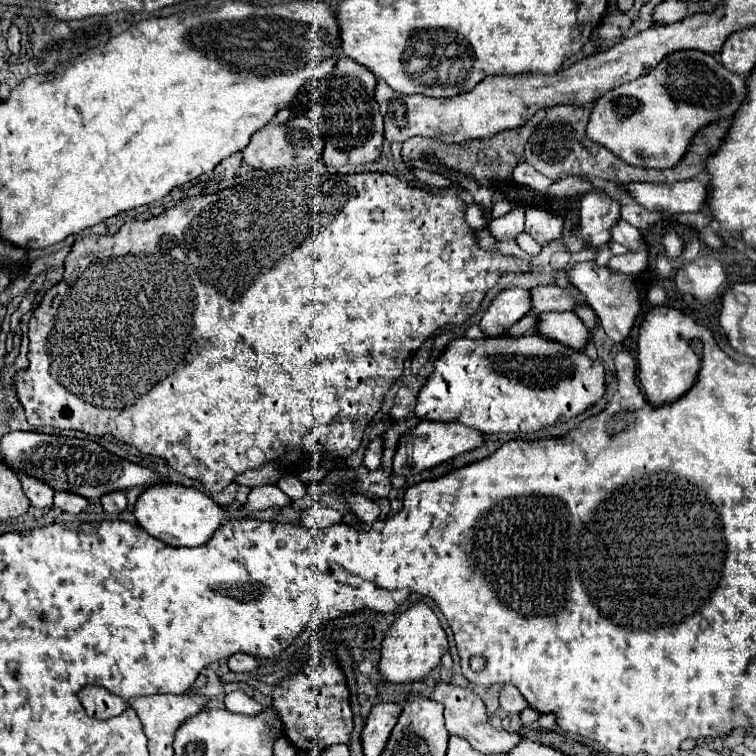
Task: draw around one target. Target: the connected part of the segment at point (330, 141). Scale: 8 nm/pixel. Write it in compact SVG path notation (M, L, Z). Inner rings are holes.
M340 57L334 73L320 81L314 81L308 89L312 103L308 117L314 125L320 125L320 133L324 133L324 163L328 167L340 167L376 161L382 153L384 141L382 115L374 99L376 77L356 61Z

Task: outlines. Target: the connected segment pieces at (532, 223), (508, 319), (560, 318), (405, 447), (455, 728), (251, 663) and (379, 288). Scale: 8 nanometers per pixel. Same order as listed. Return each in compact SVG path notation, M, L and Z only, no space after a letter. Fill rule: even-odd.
M526 207L526 233L530 233L542 247L550 245L562 235L564 217L554 215L542 207Z
M506 289L498 293L480 321L480 329L486 337L504 335L516 321L532 311L532 297L528 289Z
M574 311L538 315L536 333L544 339L560 341L560 345L568 345L576 351L582 351L592 339L592 331L582 323L582 319Z
M420 421L408 435L402 437L396 455L394 455L394 475L412 475L420 473L420 465L434 467L440 461L450 461L452 457L458 457L462 453L474 451L484 443L484 435L476 433L476 429L468 429L460 423L436 423L436 421Z
M436 683L434 693L432 693L434 701L440 701L444 707L444 719L446 719L446 729L450 735L460 735L466 741L470 741L480 753L488 753L488 755L500 755L500 753L508 753L512 747L516 747L520 743L520 735L518 733L508 733L508 731L498 731L494 727L490 727L488 723L488 715L486 715L486 705L484 701L468 687L458 687L452 683Z
M236 653L236 655L232 655L228 659L228 667L234 673L246 673L246 671L256 669L258 667L258 661L252 655L248 655L248 653Z
M322 161L320 165L314 165L310 169L304 169L304 171L276 171L278 179L252 179L252 181L246 181L242 185L236 185L236 187L230 187L230 189L224 189L220 193L214 193L214 195L200 195L200 197L190 197L190 199L184 199L180 201L178 205L174 205L172 209L168 209L166 213L150 219L150 221L128 221L124 223L118 233L114 235L84 235L84 237L78 237L76 243L72 245L70 253L66 255L66 261L64 261L64 277L60 283L56 283L52 289L48 289L48 293L42 297L40 305L34 309L34 317L30 319L28 323L28 337L30 337L30 351L28 351L28 369L26 371L20 371L16 375L16 389L18 389L18 399L26 411L26 419L30 425L34 427L42 427L42 425L48 425L48 427L58 427L58 429L76 429L76 431L84 431L88 435L114 435L118 441L130 445L130 447L136 447L140 453L146 453L146 455L156 455L156 457L162 457L168 461L168 465L172 469L176 469L178 473L190 477L190 479L198 479L204 489L208 493L218 493L222 491L228 483L232 483L236 479L236 475L248 471L248 469L260 469L262 465L266 463L276 463L280 467L280 471L284 475L288 475L288 467L290 467L290 475L300 469L316 469L322 465L322 459L324 461L334 461L334 459L346 459L348 455L352 455L358 447L360 447L360 441L362 441L362 427L366 427L370 423L370 419L380 411L382 407L382 401L384 401L384 395L386 391L394 385L396 379L402 377L402 369L404 369L404 361L426 341L430 339L436 331L446 331L448 327L454 327L454 325L462 325L466 323L474 313L476 309L480 307L484 295L498 283L498 279L504 275L504 273L512 273L512 271L522 271L522 273L528 273L532 269L530 261L522 261L518 257L510 257L510 255L502 255L498 251L488 251L488 249L482 249L480 243L478 243L478 237L474 235L474 229L468 227L468 223L464 221L464 211L466 211L466 205L464 205L464 199L460 199L458 195L436 195L428 189L422 189L422 187L416 187L416 185L410 185L402 179L398 179L396 175L390 175L390 173L350 173L350 175L340 175L332 169L328 169Z

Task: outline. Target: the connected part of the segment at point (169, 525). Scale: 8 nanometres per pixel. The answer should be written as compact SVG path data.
M152 485L148 487L136 501L134 505L134 517L140 523L144 531L148 531L152 537L174 545L174 547L198 547L204 545L214 531L220 527L224 519L240 519L244 517L242 511L236 513L226 513L222 511L220 505L216 505L206 493L194 489L194 487L184 487L184 485Z

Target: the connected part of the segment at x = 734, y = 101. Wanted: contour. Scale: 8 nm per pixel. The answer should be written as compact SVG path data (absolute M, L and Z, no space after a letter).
M702 51L670 53L638 81L620 85L596 101L588 121L588 139L604 145L634 167L674 167L688 151L694 135L724 119L734 119L746 101L746 81Z

